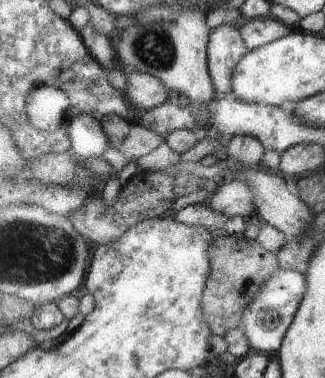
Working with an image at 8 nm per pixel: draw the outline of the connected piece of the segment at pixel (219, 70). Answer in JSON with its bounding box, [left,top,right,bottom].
[209,23,251,96]

